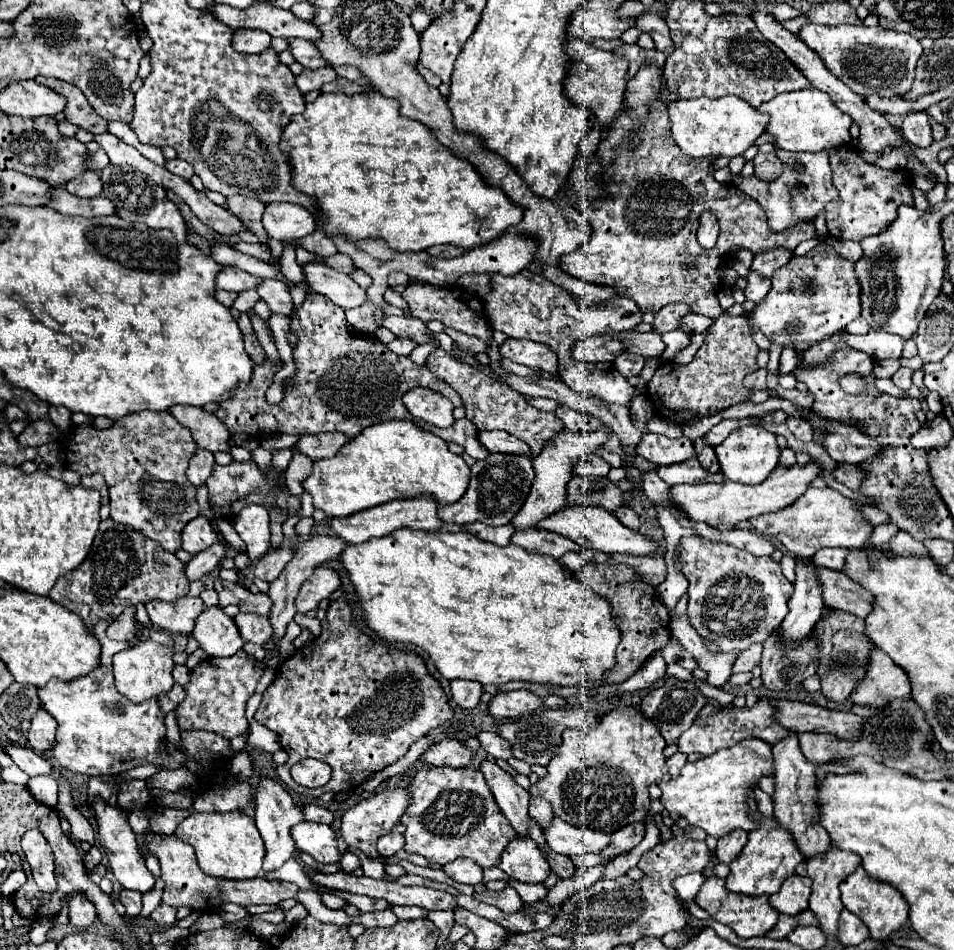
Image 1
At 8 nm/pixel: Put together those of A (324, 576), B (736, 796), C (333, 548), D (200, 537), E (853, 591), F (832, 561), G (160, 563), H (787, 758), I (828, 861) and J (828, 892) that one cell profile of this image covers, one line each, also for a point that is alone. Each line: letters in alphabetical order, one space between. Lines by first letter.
A
B
C
D
E
F
G
H
I J

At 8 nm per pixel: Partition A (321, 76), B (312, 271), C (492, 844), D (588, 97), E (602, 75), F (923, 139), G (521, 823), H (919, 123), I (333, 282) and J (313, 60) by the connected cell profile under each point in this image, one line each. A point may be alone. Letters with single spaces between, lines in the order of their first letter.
A
B I
C
D E
F H
G
J

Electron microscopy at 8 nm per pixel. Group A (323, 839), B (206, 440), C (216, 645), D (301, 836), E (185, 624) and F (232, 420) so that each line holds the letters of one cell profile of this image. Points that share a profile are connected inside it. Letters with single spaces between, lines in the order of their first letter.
A D
B
C
E
F

